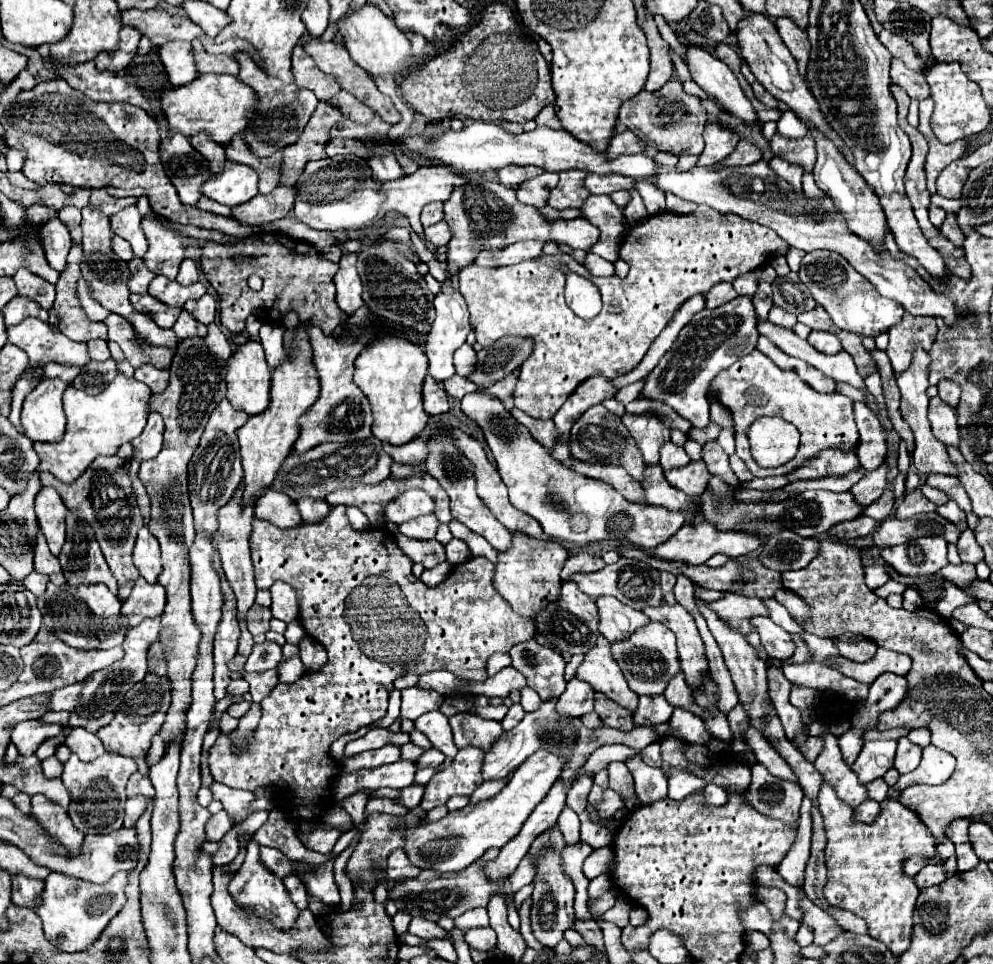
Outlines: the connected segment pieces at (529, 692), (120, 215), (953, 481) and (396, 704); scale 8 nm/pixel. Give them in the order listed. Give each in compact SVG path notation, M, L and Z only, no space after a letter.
M525 686L525 688L521 690L521 706L525 708L525 712L529 712L529 710L537 710L539 704L541 704L539 694L533 692L533 688Z
M131 204L111 216L113 232L131 244L135 256L145 256L145 252L147 252L147 238L143 236L141 220L143 220L143 216L137 210L137 204Z
M935 474L935 476L927 476L925 482L927 482L929 486L933 486L933 488L939 488L939 490L943 490L943 492L949 492L963 512L971 512L971 500L969 500L965 488L959 484L959 480L957 480L955 476Z
M393 690L389 696L389 710L387 710L387 714L385 714L385 718L383 720L379 720L379 722L375 722L377 726L383 726L383 728L387 728L387 726L391 726L395 720L399 720L400 718L400 707L401 707L401 693L400 690Z

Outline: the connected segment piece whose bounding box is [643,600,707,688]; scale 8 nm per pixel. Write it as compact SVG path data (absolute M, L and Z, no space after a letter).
M663 604L643 608L643 612L657 622L667 624L667 628L677 636L677 650L679 650L679 662L681 670L685 672L685 680L691 688L699 688L701 676L707 670L707 658L705 658L705 648L703 640L697 632L697 626L691 618L691 614L679 604Z

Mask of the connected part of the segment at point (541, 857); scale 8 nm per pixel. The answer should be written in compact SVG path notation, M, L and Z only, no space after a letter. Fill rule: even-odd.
M557 826L549 828L549 832L539 834L531 848L529 856L533 858L535 864L535 880L533 880L533 906L531 906L531 928L535 938L545 946L545 948L555 948L557 942L563 938L563 932L573 926L575 914L573 914L573 898L575 898L575 886L571 878L563 872L563 862L561 854L565 850L565 838ZM543 844L553 844L553 846L543 846Z

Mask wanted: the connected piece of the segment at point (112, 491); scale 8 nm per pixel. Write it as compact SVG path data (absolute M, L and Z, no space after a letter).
M97 456L93 464L83 472L83 476L79 476L75 482L63 484L53 474L41 472L41 484L53 486L61 494L65 506L71 512L83 514L83 520L91 524L95 538L99 540L99 546L103 550L103 556L119 584L119 600L125 600L127 594L131 594L133 582L139 578L139 570L131 560L131 552L133 552L137 532L143 526L143 516L139 512L139 506L131 488L129 460L123 460L119 456Z

